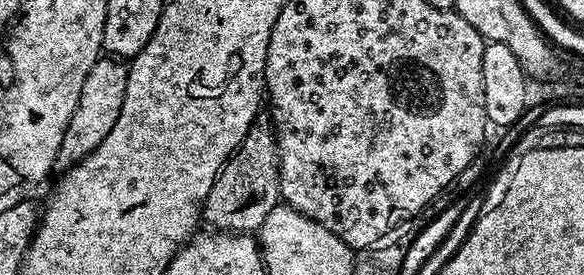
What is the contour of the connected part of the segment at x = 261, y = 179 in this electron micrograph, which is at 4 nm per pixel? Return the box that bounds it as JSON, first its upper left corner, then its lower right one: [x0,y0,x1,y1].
[201,117,280,229]

